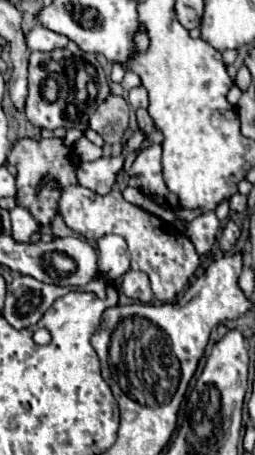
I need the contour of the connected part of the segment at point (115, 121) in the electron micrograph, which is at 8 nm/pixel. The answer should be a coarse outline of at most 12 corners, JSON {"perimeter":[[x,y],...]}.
{"perimeter":[[109,95],[89,127],[105,145],[119,143],[129,127],[127,101]]}

